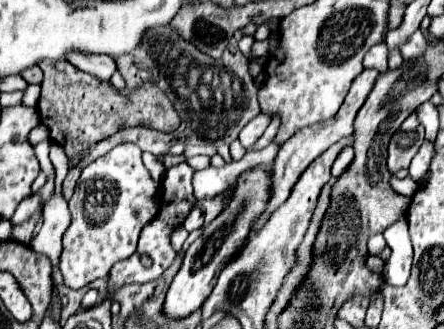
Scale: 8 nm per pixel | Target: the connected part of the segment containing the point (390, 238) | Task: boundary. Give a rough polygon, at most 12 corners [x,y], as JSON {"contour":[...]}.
{"contour":[[395,221],[385,235],[391,257],[387,283],[407,283],[413,259],[407,221]]}

